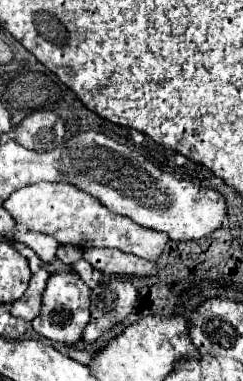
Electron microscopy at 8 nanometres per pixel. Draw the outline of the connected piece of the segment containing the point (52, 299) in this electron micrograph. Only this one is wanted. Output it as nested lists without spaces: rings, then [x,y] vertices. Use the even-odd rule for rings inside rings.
[[[57,271],[51,273],[47,281],[47,289],[43,293],[43,307],[39,317],[33,319],[33,329],[47,337],[53,343],[63,345],[75,345],[81,341],[81,333],[85,325],[89,323],[89,287],[81,281],[81,277],[75,271]]]

